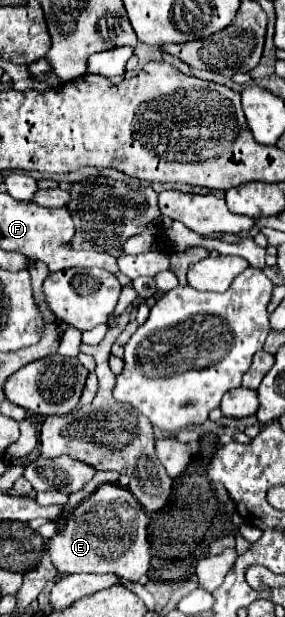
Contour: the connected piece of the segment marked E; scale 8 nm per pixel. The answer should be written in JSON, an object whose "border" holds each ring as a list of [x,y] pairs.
{"border":[[[103,484],[65,518],[65,526],[49,540],[49,556],[57,574],[113,572],[129,582],[137,582],[151,564],[147,528],[149,516],[127,488]]]}

